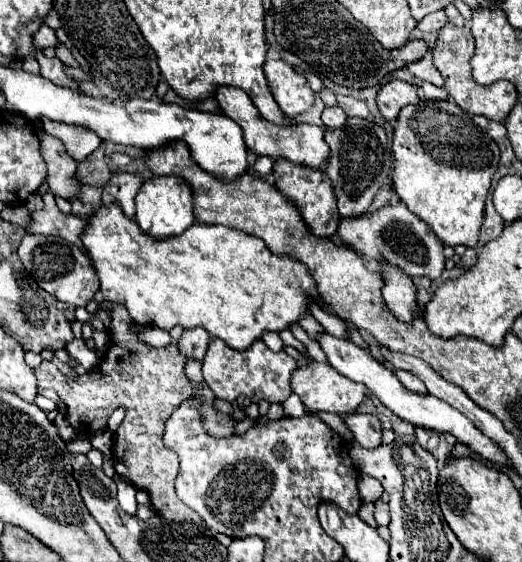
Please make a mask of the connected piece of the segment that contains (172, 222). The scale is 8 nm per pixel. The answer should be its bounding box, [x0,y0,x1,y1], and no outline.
[135,176,193,238]

